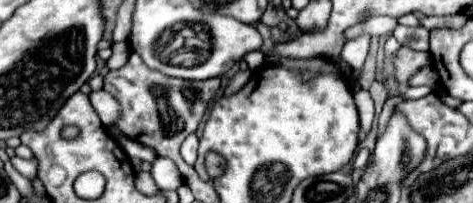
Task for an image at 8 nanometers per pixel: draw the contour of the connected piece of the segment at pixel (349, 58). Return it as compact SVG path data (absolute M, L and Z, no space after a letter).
M361 35L357 39L351 39L345 43L343 51L341 51L341 59L357 73L361 73L365 57L369 51L369 35Z

